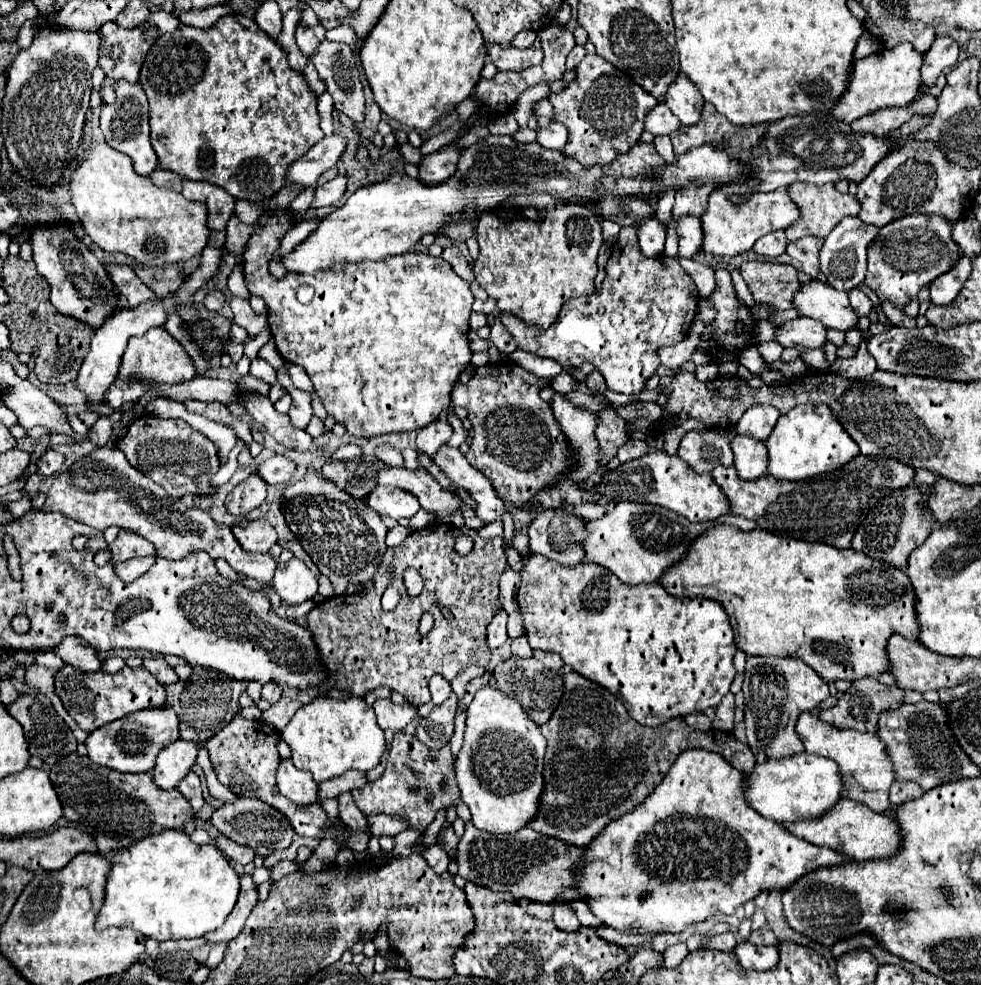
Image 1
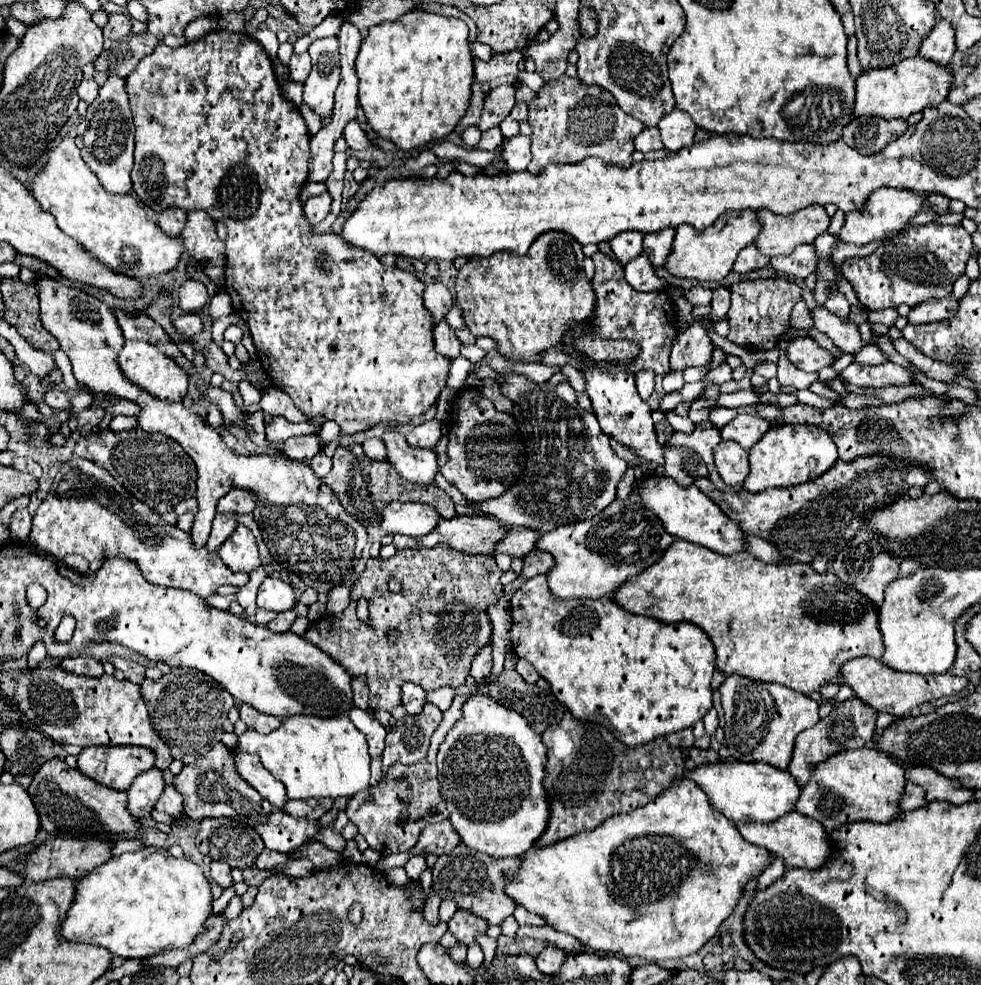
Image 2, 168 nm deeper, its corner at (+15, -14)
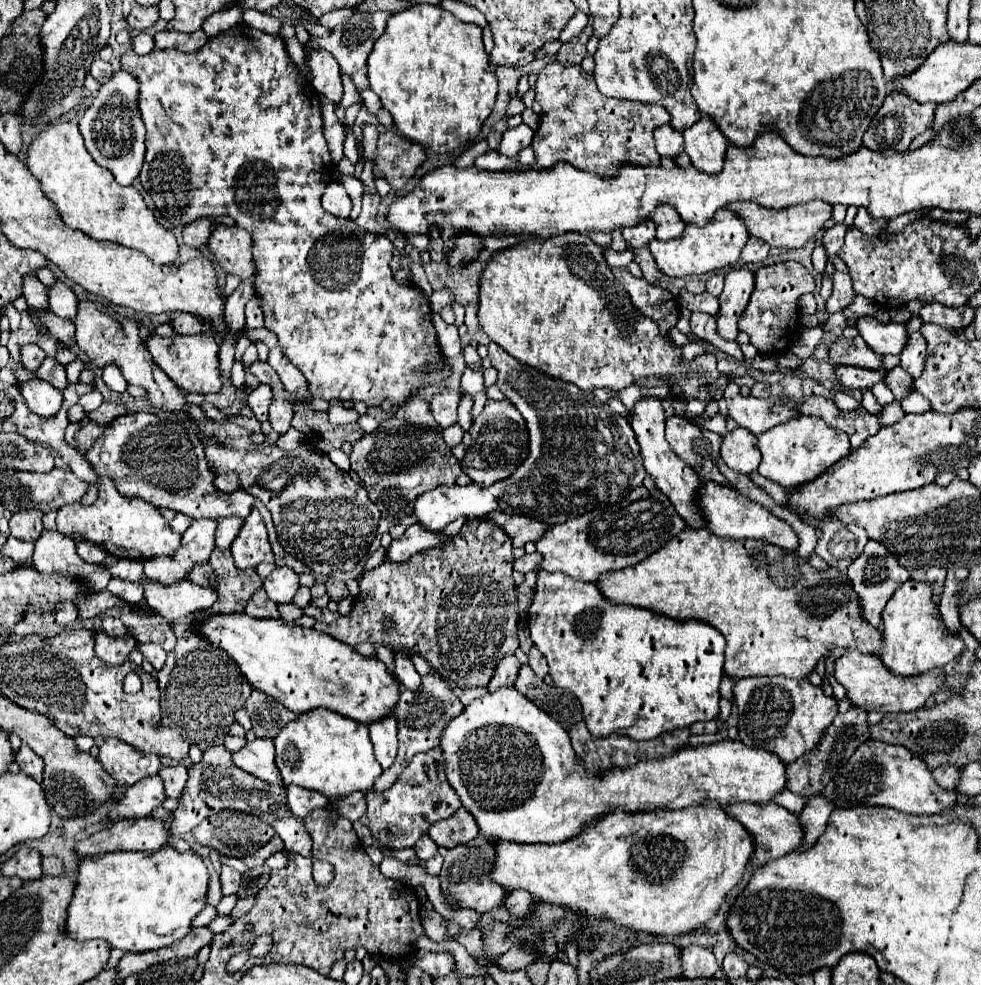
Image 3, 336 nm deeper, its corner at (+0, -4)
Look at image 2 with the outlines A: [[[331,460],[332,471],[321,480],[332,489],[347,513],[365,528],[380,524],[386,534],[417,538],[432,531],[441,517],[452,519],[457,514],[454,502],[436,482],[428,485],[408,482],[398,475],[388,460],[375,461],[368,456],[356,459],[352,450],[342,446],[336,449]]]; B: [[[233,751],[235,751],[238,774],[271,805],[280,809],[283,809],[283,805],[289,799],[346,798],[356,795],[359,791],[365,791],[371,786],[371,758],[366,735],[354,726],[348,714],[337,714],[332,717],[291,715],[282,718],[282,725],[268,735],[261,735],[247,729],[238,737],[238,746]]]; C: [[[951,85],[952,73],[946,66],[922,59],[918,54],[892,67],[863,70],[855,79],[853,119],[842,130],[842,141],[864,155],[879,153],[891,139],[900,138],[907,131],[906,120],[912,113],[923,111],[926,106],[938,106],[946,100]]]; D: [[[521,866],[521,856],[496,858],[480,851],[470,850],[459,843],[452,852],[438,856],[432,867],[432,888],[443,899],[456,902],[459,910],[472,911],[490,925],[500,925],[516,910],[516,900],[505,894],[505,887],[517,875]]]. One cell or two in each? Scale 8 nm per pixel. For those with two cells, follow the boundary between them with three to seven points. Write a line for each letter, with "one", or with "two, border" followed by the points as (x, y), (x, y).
A: two, border (441, 516), (429, 503), (391, 500), (381, 510), (380, 523)
B: two, border (237, 746), (242, 750), (253, 753), (283, 784), (289, 798)
C: two, border (853, 119), (857, 116), (875, 115), (888, 119), (903, 118), (905, 120)
D: one

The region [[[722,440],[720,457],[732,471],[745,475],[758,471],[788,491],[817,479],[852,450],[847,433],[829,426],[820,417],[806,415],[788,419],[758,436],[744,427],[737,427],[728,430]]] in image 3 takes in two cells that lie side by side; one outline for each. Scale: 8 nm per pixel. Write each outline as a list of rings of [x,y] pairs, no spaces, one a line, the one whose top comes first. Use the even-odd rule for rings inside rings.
[[[800,415],[775,425],[758,435],[758,446],[762,455],[758,473],[774,483],[792,491],[810,483],[828,471],[837,461],[851,454],[847,433],[829,426],[817,416]]]
[[[737,427],[723,435],[720,457],[727,467],[740,474],[749,475],[758,471],[762,455],[758,446],[758,436],[744,427]]]

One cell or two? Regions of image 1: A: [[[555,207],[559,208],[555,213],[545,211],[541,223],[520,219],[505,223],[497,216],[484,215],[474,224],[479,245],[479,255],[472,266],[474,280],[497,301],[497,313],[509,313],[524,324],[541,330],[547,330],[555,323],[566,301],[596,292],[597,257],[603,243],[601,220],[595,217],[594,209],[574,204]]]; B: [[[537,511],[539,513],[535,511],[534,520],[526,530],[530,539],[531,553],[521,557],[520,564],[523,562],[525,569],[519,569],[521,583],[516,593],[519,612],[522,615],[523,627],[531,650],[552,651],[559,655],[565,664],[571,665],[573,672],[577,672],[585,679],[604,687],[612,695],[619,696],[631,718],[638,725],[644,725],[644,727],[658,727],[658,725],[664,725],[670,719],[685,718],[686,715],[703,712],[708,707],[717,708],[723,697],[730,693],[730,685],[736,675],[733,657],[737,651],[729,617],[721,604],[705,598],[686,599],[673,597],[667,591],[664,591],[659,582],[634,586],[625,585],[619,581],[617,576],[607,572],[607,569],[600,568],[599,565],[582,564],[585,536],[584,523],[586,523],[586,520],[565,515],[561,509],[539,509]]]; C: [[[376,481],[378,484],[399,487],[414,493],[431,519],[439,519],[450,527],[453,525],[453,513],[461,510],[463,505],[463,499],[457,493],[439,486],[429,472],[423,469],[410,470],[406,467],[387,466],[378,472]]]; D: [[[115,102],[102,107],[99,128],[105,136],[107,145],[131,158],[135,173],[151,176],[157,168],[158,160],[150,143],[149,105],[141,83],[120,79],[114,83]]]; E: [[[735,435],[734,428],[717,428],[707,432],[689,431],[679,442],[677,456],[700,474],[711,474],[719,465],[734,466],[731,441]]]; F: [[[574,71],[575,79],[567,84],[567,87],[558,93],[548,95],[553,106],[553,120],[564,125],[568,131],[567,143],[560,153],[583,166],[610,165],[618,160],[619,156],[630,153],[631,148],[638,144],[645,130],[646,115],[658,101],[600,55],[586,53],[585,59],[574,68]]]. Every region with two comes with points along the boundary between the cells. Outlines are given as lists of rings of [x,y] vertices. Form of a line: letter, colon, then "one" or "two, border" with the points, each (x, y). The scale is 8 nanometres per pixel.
A: one
B: two, border (531, 553), (538, 553), (565, 565), (581, 564)
C: one
D: one
E: one
F: one

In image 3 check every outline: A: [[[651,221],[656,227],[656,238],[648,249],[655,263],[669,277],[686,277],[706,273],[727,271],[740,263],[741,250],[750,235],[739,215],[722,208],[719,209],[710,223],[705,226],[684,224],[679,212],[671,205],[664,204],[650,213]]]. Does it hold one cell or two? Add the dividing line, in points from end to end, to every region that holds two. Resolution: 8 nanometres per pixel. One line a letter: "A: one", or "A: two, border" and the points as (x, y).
A: two, border (686, 224), (677, 238), (668, 240), (656, 239)

